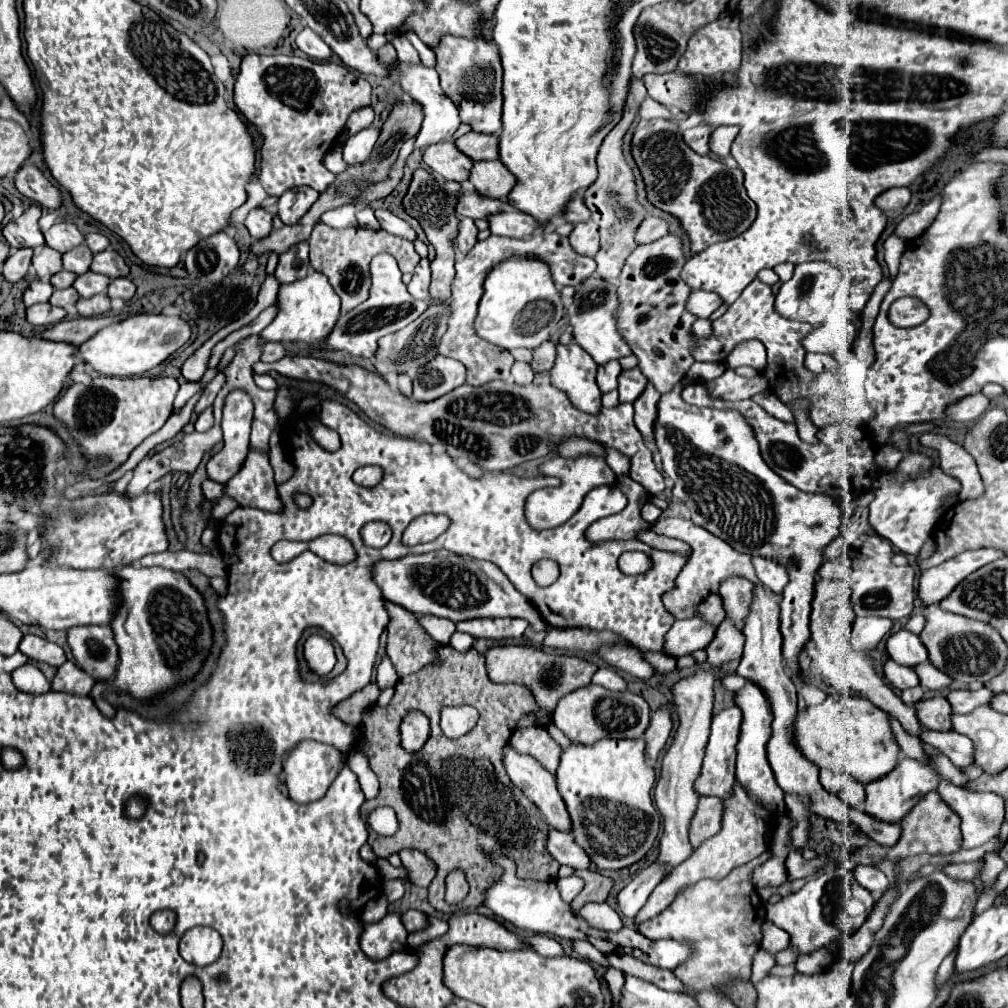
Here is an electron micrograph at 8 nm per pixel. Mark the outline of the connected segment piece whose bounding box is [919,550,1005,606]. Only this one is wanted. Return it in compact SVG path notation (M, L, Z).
M973 550L973 552L963 552L935 568L929 568L921 572L919 578L919 598L923 604L935 604L943 600L965 576L971 572L979 570L981 566L1005 558L1005 552L1001 550Z

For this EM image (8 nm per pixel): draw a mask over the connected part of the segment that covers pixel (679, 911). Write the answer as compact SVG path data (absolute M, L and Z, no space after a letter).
M769 852L761 854L745 866L735 868L723 880L699 880L697 884L683 888L665 912L641 924L639 932L651 940L693 940L693 960L680 964L673 973L695 992L703 988L719 988L729 978L751 976L751 960L761 944L761 924L765 922L765 906L757 890L749 884L749 874L757 864L765 862L767 858Z

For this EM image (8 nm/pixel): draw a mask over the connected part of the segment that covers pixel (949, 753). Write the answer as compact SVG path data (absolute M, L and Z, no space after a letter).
M923 728L919 738L923 744L929 744L937 748L941 754L945 754L957 768L969 766L973 760L973 742L955 730L937 732L937 730Z

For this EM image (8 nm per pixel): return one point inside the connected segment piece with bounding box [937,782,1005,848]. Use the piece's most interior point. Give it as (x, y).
(981, 815)

